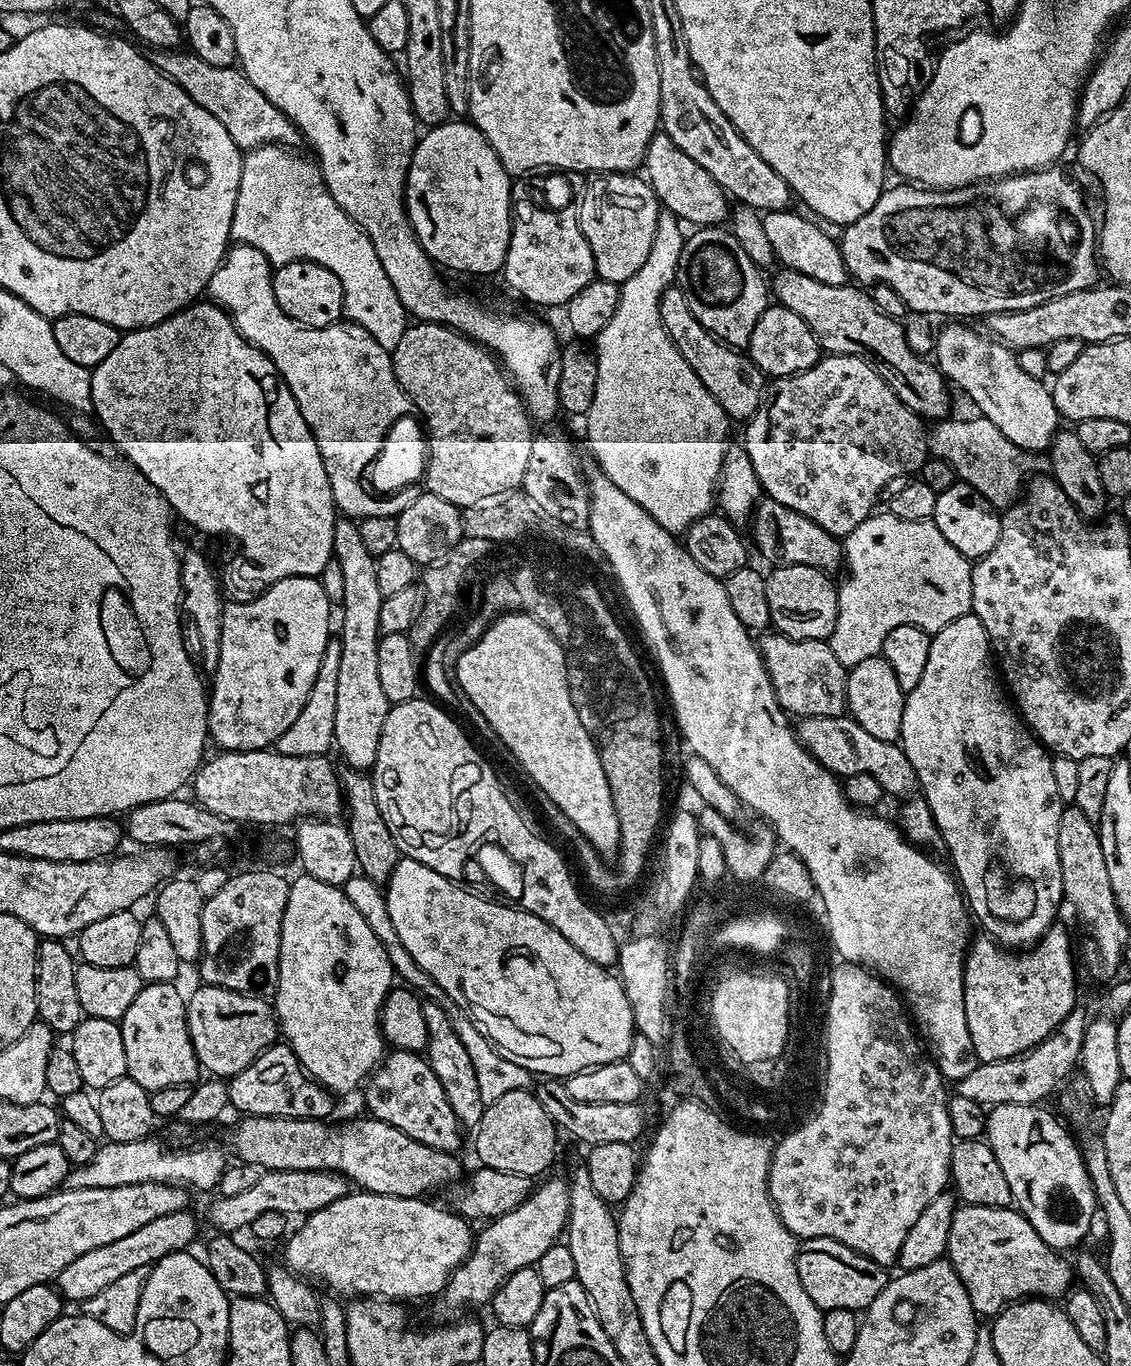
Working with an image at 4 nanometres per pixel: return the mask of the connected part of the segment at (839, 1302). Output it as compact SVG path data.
M814 1238L803 1241L796 1254L798 1278L802 1278L802 1290L810 1294L810 1298L822 1310L830 1308L850 1308L866 1310L882 1294L890 1276L885 1265L861 1256L850 1246L838 1242L834 1238Z

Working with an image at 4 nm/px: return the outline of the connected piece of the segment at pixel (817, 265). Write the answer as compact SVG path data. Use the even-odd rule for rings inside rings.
M793 210L763 213L766 226L766 238L770 238L770 246L774 250L776 260L783 267L798 270L798 274L806 274L814 278L814 282L822 282L826 286L842 286L849 283L848 267L840 253L839 243L828 232L819 228L821 225L807 215L799 216Z

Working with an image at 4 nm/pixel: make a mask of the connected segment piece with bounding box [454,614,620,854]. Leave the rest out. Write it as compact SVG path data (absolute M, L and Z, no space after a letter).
M505 614L492 621L490 627L485 631L484 635L476 641L475 644L465 647L464 653L457 658L454 663L455 683L458 685L459 691L480 711L480 716L496 731L496 736L512 751L512 756L518 763L524 767L524 772L537 784L539 791L543 795L548 796L570 818L570 822L577 827L579 835L585 840L588 840L593 849L597 853L610 852L615 853L620 846L619 818L615 810L615 804L612 801L610 786L607 785L606 774L603 773L603 764L600 761L600 753L597 745L593 742L592 732L580 720L580 712L575 712L572 707L569 707L568 694L564 688L564 672L561 672L562 664L566 661L561 641L555 636L551 636L533 616L525 616L523 614Z

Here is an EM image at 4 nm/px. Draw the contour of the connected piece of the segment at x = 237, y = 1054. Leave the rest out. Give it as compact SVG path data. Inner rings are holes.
M213 984L200 986L193 996L187 997L188 1029L200 1067L205 1073L216 1078L236 1076L246 1066L250 1066L265 1050L278 1040L278 1021L271 1003L263 995L235 992L229 988L219 988Z

